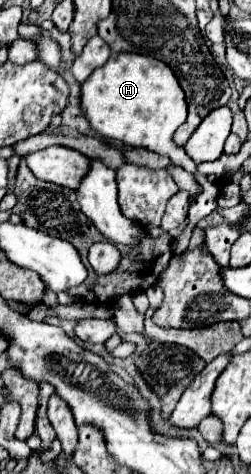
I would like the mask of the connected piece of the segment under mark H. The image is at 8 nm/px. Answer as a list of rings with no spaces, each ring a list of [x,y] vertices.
[[[118,53],[94,69],[90,77],[80,85],[80,111],[88,121],[94,135],[104,139],[116,139],[130,147],[144,147],[158,155],[170,157],[174,165],[186,169],[202,185],[202,193],[194,200],[188,211],[188,224],[173,242],[173,252],[179,254],[189,245],[197,223],[217,208],[220,190],[200,175],[196,163],[186,155],[182,147],[174,143],[174,131],[186,121],[186,95],[178,85],[174,73],[158,59],[138,53]]]

